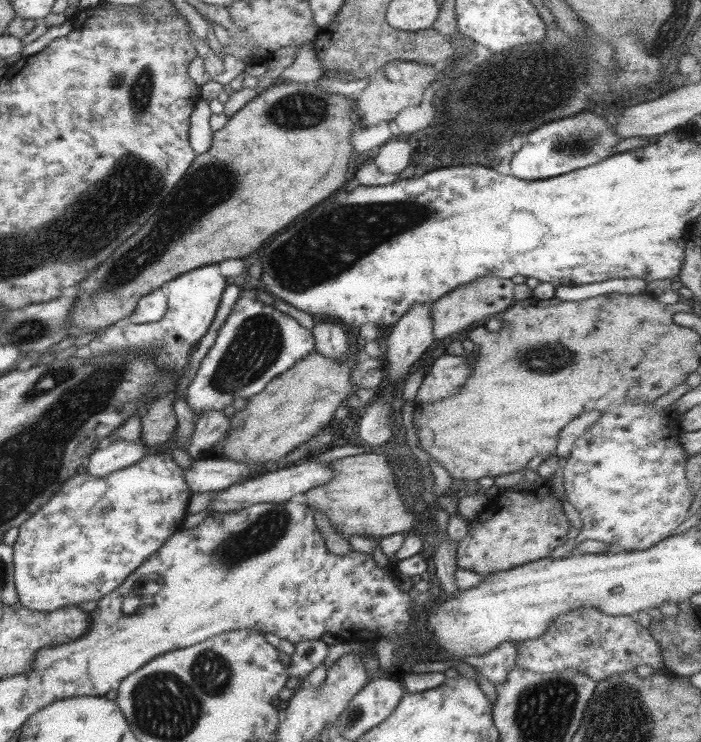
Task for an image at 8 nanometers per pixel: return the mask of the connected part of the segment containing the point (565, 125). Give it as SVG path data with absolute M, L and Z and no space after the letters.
M589 109L583 110L577 113L576 116L549 122L524 136L524 142L521 148L513 154L510 160L510 175L522 181L538 181L553 178L560 174L601 162L603 158L613 155L611 148L618 141L618 136L610 130L610 124L607 121L599 118L599 116L595 116L595 113Z

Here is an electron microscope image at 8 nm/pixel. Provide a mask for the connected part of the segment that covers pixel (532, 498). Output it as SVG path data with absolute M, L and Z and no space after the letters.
M522 478L512 487L499 489L488 507L468 522L467 533L456 547L456 569L467 570L479 576L521 566L524 563L547 558L549 553L565 544L569 521L561 503L553 496L549 479L535 481Z

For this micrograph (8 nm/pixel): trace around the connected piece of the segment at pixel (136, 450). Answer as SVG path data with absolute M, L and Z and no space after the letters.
M115 440L113 444L93 450L88 456L87 467L85 472L95 478L121 470L128 466L134 465L139 459L145 456L147 446L141 440L137 442L123 442Z

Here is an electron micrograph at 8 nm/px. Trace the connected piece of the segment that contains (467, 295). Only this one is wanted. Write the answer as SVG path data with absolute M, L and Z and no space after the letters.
M493 276L475 278L463 286L457 286L431 303L431 322L433 322L432 336L435 340L445 341L450 335L460 334L467 330L471 322L477 322L492 314L497 317L509 307L513 299L513 282Z

